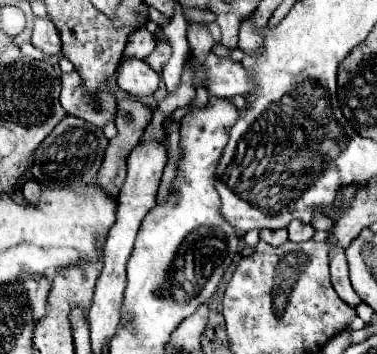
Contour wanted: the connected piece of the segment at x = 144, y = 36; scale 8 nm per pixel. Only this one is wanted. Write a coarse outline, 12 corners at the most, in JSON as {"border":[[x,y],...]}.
{"border":[[153,32],[129,36],[125,56],[147,58],[157,48]]}

